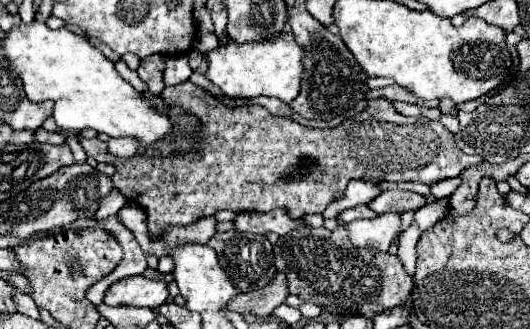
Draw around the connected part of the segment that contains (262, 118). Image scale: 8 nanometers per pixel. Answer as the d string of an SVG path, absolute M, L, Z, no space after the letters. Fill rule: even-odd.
M186 81L182 85L166 87L160 95L166 105L180 105L186 111L194 113L202 121L204 139L200 143L200 151L196 155L184 157L162 157L162 159L146 159L144 155L136 155L132 159L118 159L106 151L106 143L100 139L84 139L80 143L88 155L92 155L98 163L108 163L116 167L112 175L114 187L130 201L138 203L138 207L146 213L148 237L162 237L166 225L190 225L200 217L216 215L222 209L230 209L234 213L242 211L272 211L276 207L288 209L292 217L304 217L308 213L322 213L326 205L334 199L336 191L344 191L350 179L364 179L372 183L380 181L420 181L432 185L436 181L458 177L464 167L476 165L482 161L480 155L466 155L458 149L454 135L440 123L424 117L404 117L400 115L390 101L374 99L368 101L368 107L352 119L346 119L342 125L334 129L308 129L298 125L292 119L274 117L266 113L260 105L242 105L242 107L226 107L216 97L212 97L202 87ZM310 159L316 163L320 171L314 171L306 177L288 177L300 161Z

